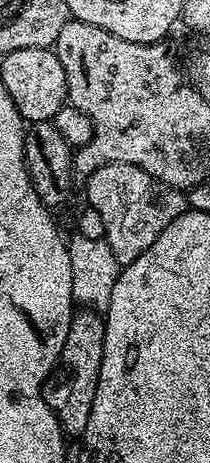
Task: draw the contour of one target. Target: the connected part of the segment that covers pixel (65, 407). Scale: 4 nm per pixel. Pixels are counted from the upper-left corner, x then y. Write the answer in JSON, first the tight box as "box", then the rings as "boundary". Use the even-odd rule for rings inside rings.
{"box":[44,307,105,438],"boundary":[[[86,307],[74,311],[60,359],[60,363],[69,368],[62,370],[57,380],[57,392],[44,393],[47,406],[55,414],[66,437],[81,438],[87,430],[87,418],[91,418],[91,402],[95,402],[95,386],[99,382],[99,366],[103,362],[104,337],[105,318],[100,311]]]}

